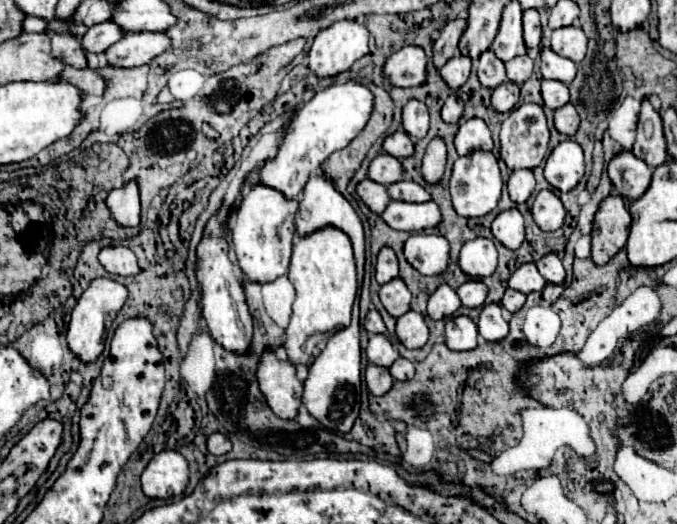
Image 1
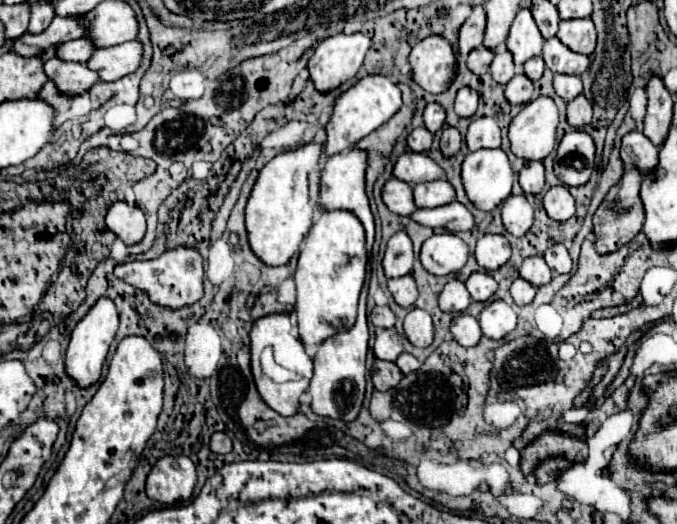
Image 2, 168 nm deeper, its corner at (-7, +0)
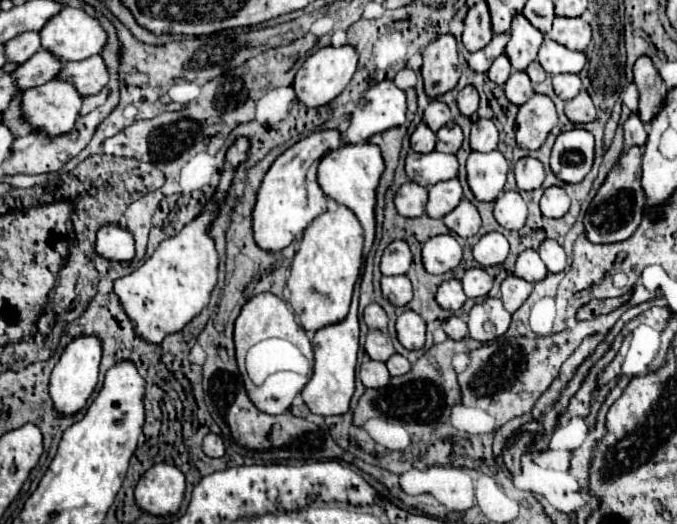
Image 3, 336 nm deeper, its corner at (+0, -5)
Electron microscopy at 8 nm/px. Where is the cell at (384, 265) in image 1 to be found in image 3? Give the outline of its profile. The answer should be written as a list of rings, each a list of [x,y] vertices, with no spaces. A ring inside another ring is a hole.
[[[394,240],[386,246],[382,260],[380,260],[380,270],[384,276],[398,276],[406,274],[412,264],[412,254],[410,248],[404,240]]]

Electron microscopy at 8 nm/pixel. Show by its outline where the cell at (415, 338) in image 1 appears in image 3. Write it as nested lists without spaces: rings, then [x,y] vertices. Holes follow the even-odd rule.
[[[406,310],[404,314],[400,314],[396,320],[396,332],[398,332],[398,342],[406,350],[420,350],[424,346],[426,324],[416,312]]]

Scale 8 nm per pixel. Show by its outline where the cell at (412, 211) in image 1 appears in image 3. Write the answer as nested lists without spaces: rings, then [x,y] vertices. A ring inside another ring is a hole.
[[[462,200],[450,214],[446,214],[442,218],[442,222],[458,236],[462,238],[470,238],[478,232],[480,228],[480,214],[478,210],[468,202],[468,200]]]

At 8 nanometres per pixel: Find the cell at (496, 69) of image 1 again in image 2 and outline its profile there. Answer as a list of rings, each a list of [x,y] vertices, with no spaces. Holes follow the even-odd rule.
[[[505,45],[497,47],[497,55],[495,55],[493,63],[491,63],[491,75],[493,75],[493,79],[495,79],[497,83],[501,83],[501,85],[509,83],[509,79],[515,75],[513,57],[511,57],[511,51],[509,51]]]

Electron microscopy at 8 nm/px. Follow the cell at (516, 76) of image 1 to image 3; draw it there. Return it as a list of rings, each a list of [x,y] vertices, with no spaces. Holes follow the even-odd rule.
[[[534,60],[534,62],[526,68],[526,74],[528,74],[528,78],[530,78],[532,84],[538,84],[538,82],[542,82],[542,80],[546,78],[546,72],[542,70],[542,66],[540,66],[538,60]]]

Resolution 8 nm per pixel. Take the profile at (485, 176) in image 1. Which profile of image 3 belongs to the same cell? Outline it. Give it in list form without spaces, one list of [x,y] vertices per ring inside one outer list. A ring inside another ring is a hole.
[[[498,150],[488,154],[472,152],[466,160],[466,178],[472,194],[480,202],[496,200],[506,186],[508,162]]]

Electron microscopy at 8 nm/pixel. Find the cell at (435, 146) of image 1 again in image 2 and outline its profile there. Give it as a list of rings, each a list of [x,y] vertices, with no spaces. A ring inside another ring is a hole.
[[[445,127],[441,133],[441,151],[443,155],[455,155],[461,147],[461,133],[455,127]]]

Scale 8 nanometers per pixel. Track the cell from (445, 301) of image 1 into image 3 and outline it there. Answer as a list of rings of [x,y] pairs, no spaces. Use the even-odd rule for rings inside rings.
[[[446,280],[440,284],[440,290],[436,294],[436,302],[440,304],[440,308],[444,310],[460,310],[466,302],[466,294],[462,290],[460,280]]]

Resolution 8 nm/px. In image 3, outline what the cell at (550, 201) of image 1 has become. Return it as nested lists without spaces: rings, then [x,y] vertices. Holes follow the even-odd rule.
[[[552,186],[544,190],[540,198],[540,210],[546,218],[562,218],[568,214],[568,208],[570,208],[570,198],[566,196],[564,188]]]

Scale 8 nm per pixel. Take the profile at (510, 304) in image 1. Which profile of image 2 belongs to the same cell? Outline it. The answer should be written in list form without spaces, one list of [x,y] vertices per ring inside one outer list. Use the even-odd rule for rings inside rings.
[[[521,277],[515,279],[513,285],[511,285],[513,301],[515,301],[515,305],[519,305],[519,307],[529,305],[529,303],[533,301],[535,293],[537,293],[537,287],[533,287],[529,281],[525,281],[525,279],[521,279]]]

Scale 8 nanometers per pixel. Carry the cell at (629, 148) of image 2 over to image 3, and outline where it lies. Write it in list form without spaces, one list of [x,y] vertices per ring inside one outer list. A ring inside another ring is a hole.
[[[632,114],[626,122],[624,122],[624,148],[632,148],[632,146],[644,146],[646,144],[646,126],[640,122],[638,114]]]

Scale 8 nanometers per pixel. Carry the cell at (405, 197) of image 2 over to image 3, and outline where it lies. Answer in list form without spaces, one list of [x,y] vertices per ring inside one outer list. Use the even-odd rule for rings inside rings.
[[[406,182],[400,186],[400,190],[394,196],[394,206],[400,216],[406,218],[416,218],[424,214],[424,204],[426,204],[426,188]]]

